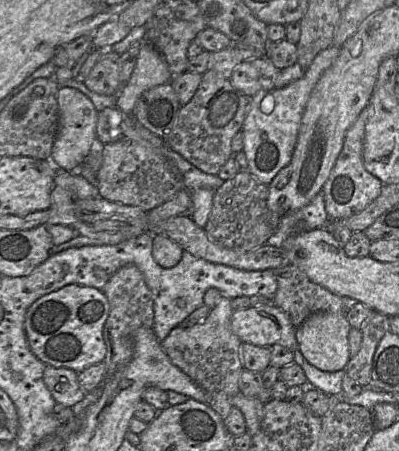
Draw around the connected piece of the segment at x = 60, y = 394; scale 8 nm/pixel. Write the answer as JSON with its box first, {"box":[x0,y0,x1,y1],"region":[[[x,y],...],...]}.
{"box":[43,365,86,408],"region":[[[47,365],[43,379],[56,403],[64,406],[71,408],[86,395],[79,384],[78,373],[73,369]]]}

